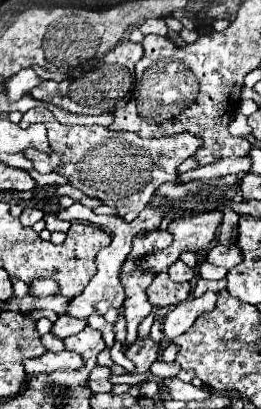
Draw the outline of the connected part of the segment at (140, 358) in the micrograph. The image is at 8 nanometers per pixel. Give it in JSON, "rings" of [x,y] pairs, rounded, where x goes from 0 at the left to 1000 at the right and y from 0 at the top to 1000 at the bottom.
{"rings":[[[529,824],[521,839],[483,853],[483,873],[521,892],[521,917],[544,917],[605,878],[605,844],[575,824]]]}

